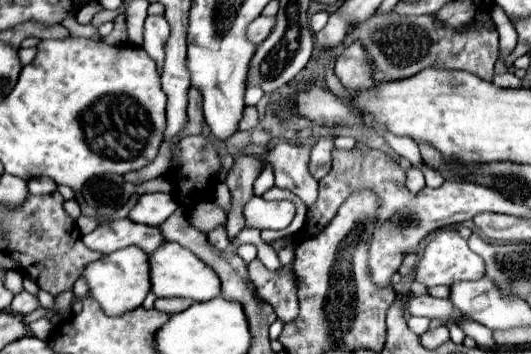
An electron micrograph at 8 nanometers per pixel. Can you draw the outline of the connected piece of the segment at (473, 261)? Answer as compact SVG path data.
M446 227L437 231L436 236L430 240L430 244L424 250L424 256L420 258L416 266L416 280L424 286L440 286L440 284L454 284L462 280L480 280L484 276L484 262L478 254L474 254L468 248L468 242L460 238L460 234L453 227Z

